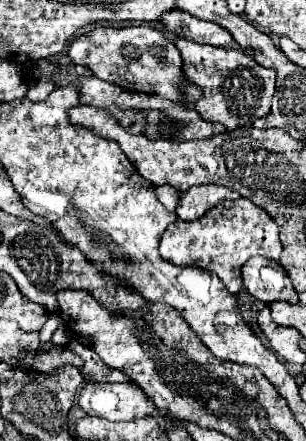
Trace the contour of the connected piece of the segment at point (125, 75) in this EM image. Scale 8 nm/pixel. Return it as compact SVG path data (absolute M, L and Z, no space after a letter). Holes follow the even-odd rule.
M98 26L82 36L78 36L70 48L68 56L74 64L82 64L92 70L92 74L110 84L118 84L132 92L158 94L168 100L186 100L194 104L200 96L200 90L182 76L182 60L178 48L162 32L150 26ZM180 84L180 88L178 88Z

